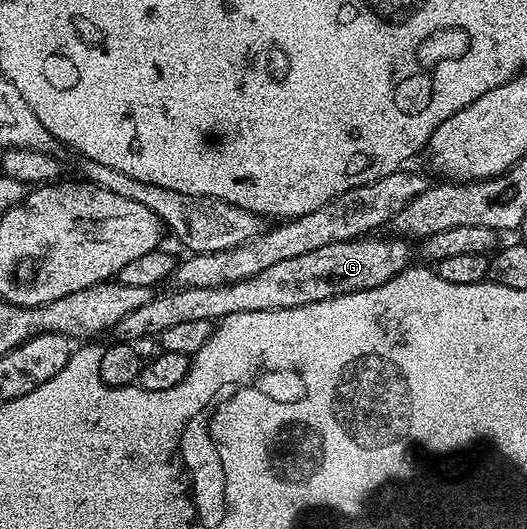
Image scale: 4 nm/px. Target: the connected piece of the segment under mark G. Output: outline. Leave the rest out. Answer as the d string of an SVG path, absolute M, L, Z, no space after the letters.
M368 234L360 236L357 240L346 240L345 242L329 242L329 246L321 246L318 250L309 250L309 254L297 254L297 258L285 258L285 262L277 262L273 266L268 266L266 270L261 270L261 274L253 274L253 278L245 278L241 282L233 282L225 286L211 286L205 288L181 288L176 287L175 292L163 292L160 294L152 295L149 302L145 302L145 306L140 306L138 310L133 310L129 314L125 314L125 318L121 318L113 329L114 335L123 342L140 342L146 336L153 336L159 338L163 331L171 329L174 325L180 325L181 322L200 321L201 319L209 319L214 322L224 320L229 314L239 314L241 312L252 312L253 310L277 310L278 308L292 308L293 306L305 306L313 302L321 302L328 300L334 296L341 294L349 294L350 292L360 292L361 290L373 290L373 286L385 286L385 282L389 282L389 278L393 278L397 274L404 272L406 268L412 263L411 252L413 256L413 248L410 248L408 241L403 238L392 238L387 234Z

